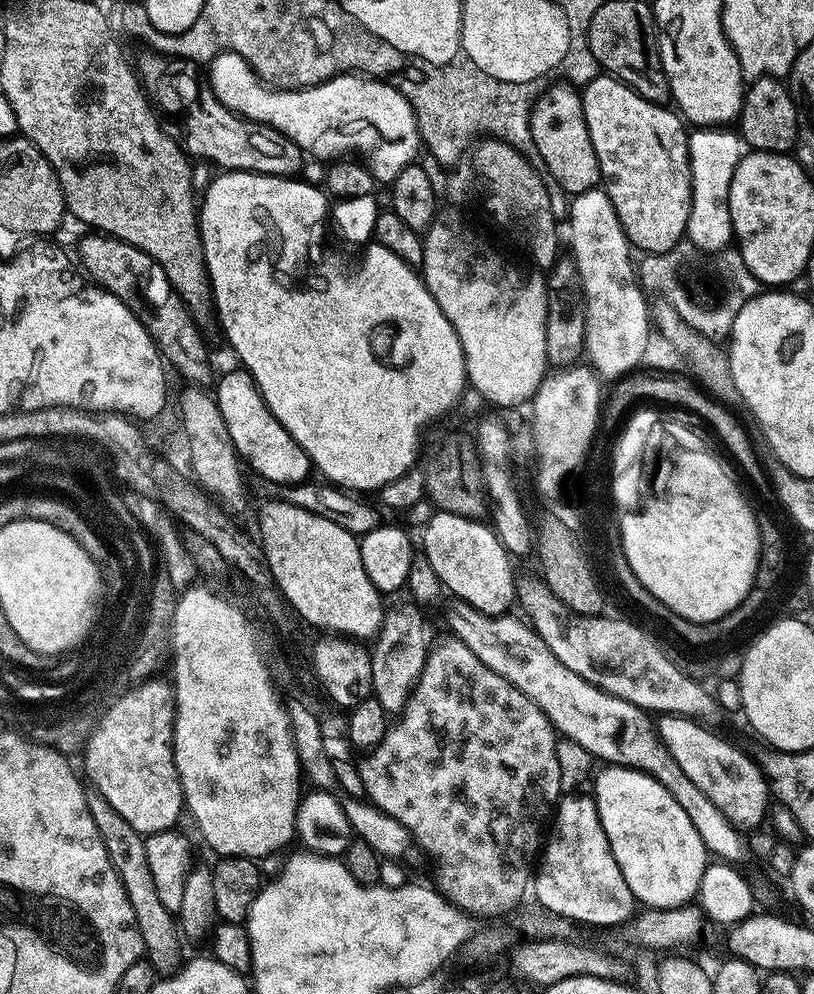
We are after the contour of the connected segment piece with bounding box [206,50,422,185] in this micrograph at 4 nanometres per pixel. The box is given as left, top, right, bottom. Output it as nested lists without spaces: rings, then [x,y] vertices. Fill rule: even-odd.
[[[238,50],[220,52],[210,61],[207,68],[206,83],[212,87],[212,92],[218,102],[222,102],[222,106],[226,106],[245,120],[277,128],[287,140],[294,141],[301,152],[309,157],[321,156],[324,162],[341,154],[351,153],[348,152],[351,148],[368,152],[366,167],[377,185],[391,185],[398,178],[398,174],[402,174],[402,170],[417,163],[416,155],[422,152],[421,128],[416,120],[415,109],[397,88],[384,83],[383,80],[369,78],[364,74],[345,74],[332,76],[320,84],[313,84],[311,88],[281,90],[261,79]]]

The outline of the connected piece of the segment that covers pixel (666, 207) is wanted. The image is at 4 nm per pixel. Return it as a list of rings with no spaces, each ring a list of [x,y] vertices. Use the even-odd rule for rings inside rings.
[[[599,74],[583,85],[580,101],[600,163],[602,188],[617,210],[631,247],[641,248],[644,254],[671,253],[671,248],[685,239],[692,209],[685,121],[671,107],[642,98],[607,74]]]

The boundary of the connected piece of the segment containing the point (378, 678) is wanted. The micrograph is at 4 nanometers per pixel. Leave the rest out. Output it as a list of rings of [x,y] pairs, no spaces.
[[[415,602],[389,607],[384,613],[384,625],[381,626],[374,643],[372,653],[372,695],[390,714],[404,711],[406,702],[416,689],[418,678],[424,669],[428,657],[430,639],[424,626],[421,605]]]

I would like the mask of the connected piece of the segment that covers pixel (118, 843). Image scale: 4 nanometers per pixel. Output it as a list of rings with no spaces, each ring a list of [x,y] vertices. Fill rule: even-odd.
[[[95,790],[88,792],[90,814],[98,826],[98,834],[102,834],[102,842],[106,842],[106,854],[110,854],[110,862],[119,874],[122,886],[126,890],[126,898],[130,898],[130,906],[136,915],[136,924],[144,938],[146,958],[156,967],[157,973],[172,974],[181,967],[180,940],[182,933],[178,927],[177,917],[158,898],[158,890],[154,887],[154,874],[150,874],[150,862],[146,858],[144,837],[114,806]]]

